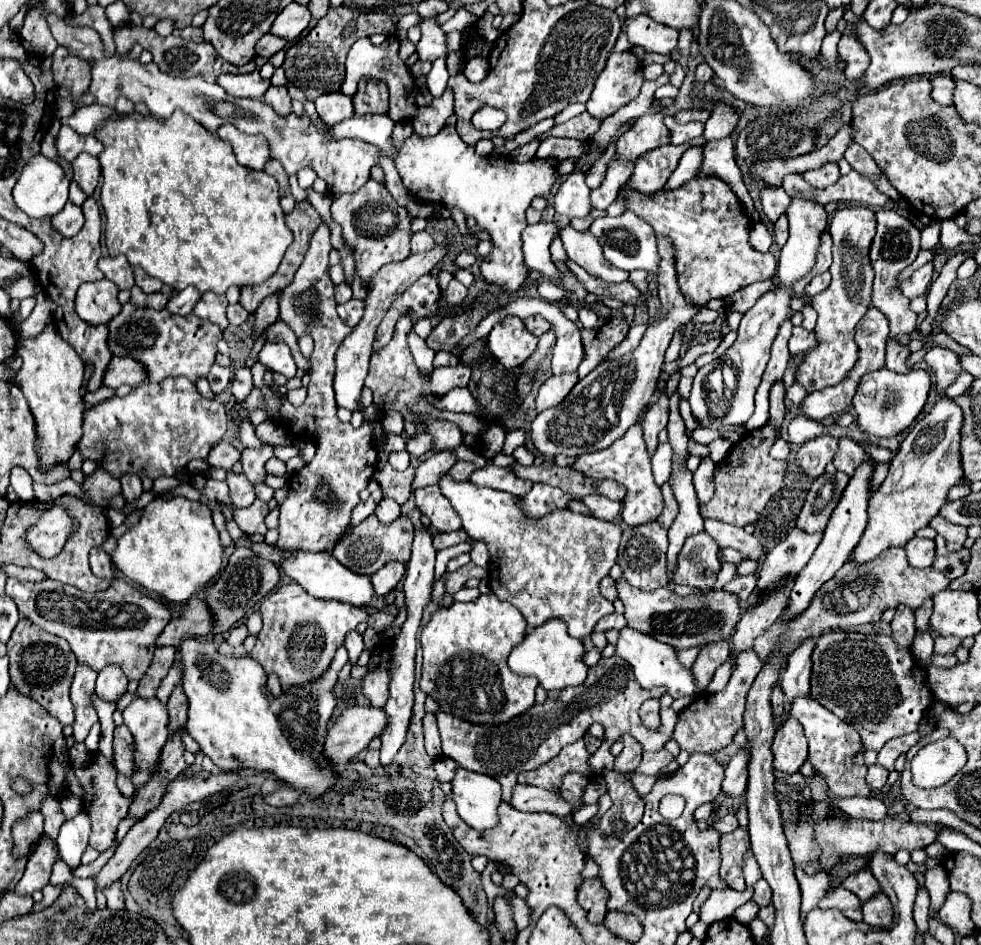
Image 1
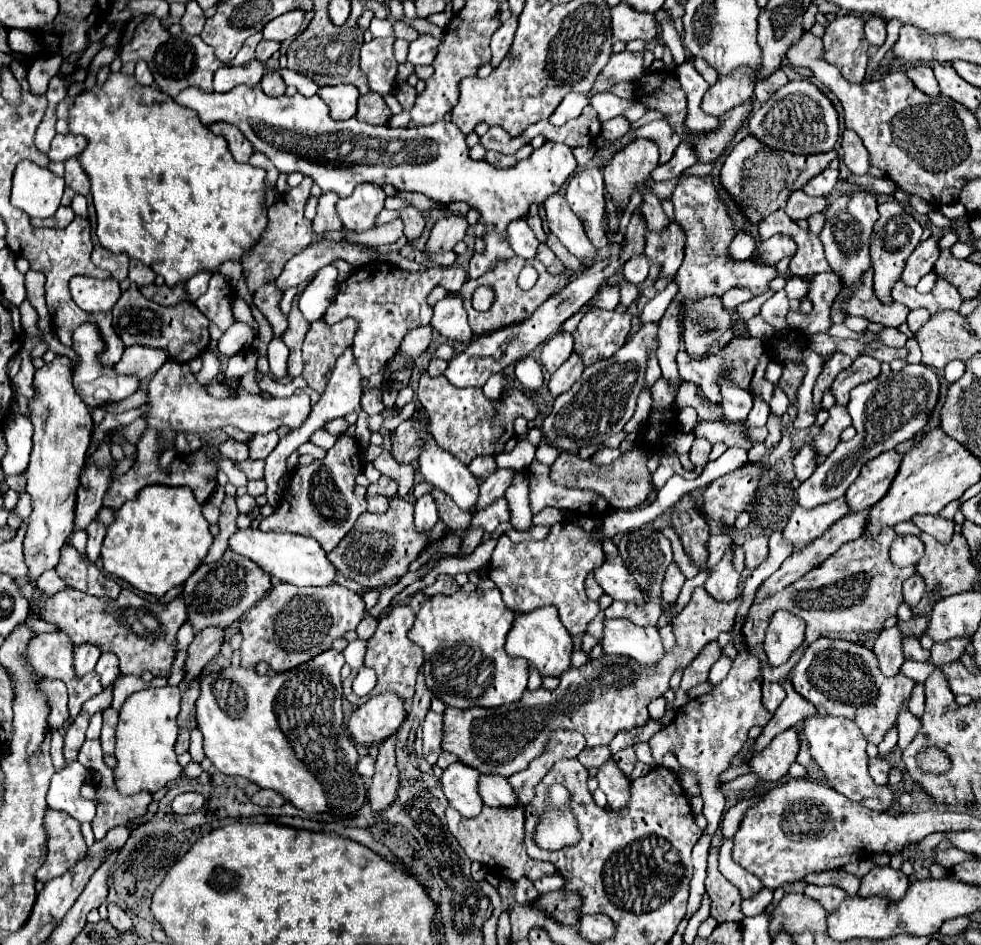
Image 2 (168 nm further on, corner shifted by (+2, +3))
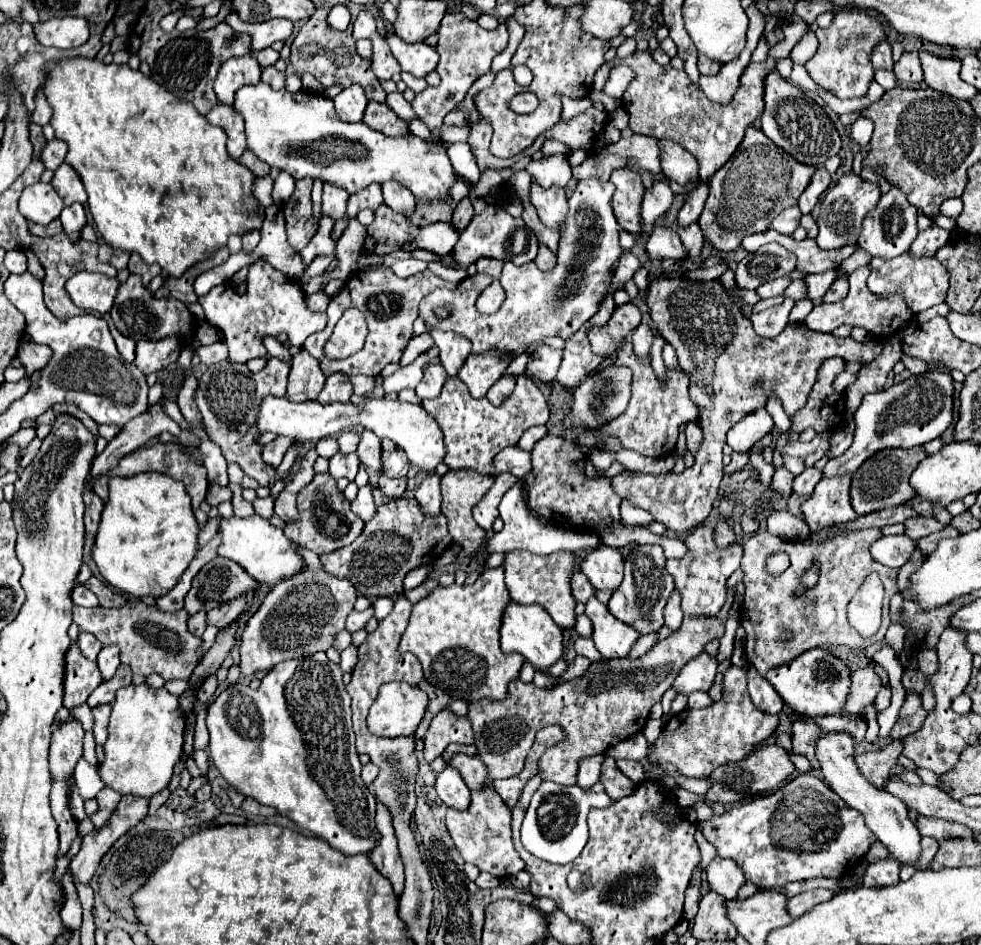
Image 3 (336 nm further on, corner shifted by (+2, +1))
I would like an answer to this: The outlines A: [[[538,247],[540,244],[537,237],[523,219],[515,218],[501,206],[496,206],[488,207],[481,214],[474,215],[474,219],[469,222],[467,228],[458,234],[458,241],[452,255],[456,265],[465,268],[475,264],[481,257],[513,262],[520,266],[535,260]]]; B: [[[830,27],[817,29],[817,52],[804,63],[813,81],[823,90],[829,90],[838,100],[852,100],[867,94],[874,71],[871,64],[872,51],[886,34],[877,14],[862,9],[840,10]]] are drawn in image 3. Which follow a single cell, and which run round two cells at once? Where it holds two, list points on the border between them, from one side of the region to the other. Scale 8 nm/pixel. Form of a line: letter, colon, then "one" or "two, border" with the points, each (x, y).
A: one
B: one

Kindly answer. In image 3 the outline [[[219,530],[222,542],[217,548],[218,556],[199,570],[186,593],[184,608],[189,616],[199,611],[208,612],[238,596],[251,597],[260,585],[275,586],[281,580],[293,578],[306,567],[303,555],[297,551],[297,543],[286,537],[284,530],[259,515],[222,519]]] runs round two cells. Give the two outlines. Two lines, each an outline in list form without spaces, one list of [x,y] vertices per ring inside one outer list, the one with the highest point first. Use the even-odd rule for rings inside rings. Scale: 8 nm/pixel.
[[[259,515],[222,519],[219,530],[222,542],[217,548],[218,556],[231,559],[244,567],[260,585],[275,586],[281,580],[293,578],[306,567],[303,555],[297,551],[297,543],[286,537],[284,530]]]
[[[217,556],[216,559],[201,568],[199,574],[194,577],[191,588],[184,599],[184,608],[189,616],[193,616],[199,611],[208,612],[210,609],[218,607],[218,604],[228,603],[229,600],[237,599],[238,596],[251,597],[259,588],[259,582],[251,578],[244,567],[231,559]]]

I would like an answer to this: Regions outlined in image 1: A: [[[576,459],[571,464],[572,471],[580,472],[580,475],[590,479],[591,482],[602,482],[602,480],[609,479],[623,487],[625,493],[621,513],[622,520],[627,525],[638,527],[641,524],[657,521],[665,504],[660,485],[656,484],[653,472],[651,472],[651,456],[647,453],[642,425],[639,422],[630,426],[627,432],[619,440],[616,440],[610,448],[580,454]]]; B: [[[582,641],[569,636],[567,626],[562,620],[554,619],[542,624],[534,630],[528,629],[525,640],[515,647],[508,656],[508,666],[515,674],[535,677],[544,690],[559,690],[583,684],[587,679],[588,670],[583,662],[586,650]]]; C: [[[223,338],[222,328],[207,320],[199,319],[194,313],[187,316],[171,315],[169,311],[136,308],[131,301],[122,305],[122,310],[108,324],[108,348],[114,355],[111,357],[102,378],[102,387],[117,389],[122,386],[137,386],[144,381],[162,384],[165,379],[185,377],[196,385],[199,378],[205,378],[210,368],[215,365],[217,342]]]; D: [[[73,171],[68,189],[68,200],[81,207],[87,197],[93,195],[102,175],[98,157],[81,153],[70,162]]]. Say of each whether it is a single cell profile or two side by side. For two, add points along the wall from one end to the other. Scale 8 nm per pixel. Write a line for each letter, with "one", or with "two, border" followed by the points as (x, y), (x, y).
A: one
B: one
C: two, border (114, 355), (128, 356), (136, 359), (143, 366), (147, 379)
D: two, border (72, 178), (79, 187), (88, 196)

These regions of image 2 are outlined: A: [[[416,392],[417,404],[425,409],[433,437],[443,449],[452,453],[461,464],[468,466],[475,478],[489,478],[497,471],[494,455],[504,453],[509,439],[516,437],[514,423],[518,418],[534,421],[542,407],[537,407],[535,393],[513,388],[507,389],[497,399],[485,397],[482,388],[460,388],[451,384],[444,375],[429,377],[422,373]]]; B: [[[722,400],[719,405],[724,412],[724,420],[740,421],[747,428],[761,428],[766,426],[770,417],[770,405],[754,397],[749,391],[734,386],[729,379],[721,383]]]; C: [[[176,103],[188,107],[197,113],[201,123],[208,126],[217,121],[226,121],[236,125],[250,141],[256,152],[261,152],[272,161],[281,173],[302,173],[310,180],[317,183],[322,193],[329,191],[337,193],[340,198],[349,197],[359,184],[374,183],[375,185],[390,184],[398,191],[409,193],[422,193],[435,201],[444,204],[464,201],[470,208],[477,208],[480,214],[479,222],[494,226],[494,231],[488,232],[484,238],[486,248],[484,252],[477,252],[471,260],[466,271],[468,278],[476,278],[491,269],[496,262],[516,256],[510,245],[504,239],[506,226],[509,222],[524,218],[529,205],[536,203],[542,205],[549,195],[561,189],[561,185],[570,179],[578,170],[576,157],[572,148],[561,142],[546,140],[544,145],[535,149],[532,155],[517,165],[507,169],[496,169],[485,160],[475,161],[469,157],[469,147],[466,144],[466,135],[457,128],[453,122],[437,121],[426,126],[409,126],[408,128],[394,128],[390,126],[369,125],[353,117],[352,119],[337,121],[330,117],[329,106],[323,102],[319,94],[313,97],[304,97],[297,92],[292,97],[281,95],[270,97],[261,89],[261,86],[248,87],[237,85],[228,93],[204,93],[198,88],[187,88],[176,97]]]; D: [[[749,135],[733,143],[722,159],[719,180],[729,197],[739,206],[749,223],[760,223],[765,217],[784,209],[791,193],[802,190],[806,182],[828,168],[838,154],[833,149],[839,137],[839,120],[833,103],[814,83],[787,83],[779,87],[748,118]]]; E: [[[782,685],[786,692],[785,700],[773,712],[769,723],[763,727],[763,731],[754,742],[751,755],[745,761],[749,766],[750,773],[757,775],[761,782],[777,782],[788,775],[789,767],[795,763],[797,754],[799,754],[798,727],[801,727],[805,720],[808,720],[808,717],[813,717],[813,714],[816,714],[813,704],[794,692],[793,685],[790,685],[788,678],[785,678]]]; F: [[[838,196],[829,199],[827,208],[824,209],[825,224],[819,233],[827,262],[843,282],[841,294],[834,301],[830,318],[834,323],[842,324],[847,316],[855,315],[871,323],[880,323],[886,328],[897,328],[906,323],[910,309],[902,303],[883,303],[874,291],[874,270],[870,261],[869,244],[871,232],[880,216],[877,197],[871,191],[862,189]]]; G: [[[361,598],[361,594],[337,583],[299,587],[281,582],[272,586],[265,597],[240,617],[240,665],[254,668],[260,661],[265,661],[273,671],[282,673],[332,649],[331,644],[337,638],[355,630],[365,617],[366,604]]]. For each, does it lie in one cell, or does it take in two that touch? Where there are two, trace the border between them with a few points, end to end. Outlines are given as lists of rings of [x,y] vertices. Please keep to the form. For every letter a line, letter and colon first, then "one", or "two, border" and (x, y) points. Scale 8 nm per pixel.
A: two, border (493, 455), (478, 455), (468, 466)
B: two, border (754, 397), (748, 410), (743, 422)
C: one
D: two, border (750, 134), (753, 134), (773, 148), (798, 154), (815, 154), (833, 150)
E: two, border (797, 727), (789, 727), (779, 732), (763, 748), (751, 754)
F: two, border (871, 267), (869, 266), (851, 285), (848, 298), (839, 306), (839, 309), (848, 315)
G: one

